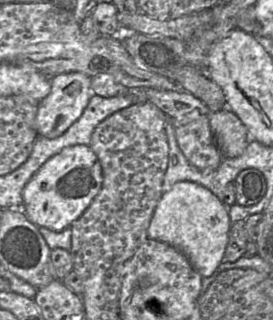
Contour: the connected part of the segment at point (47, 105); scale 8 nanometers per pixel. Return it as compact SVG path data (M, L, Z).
M69 72L55 75L50 93L38 107L38 135L50 139L61 136L82 115L91 95L91 77L87 74Z

